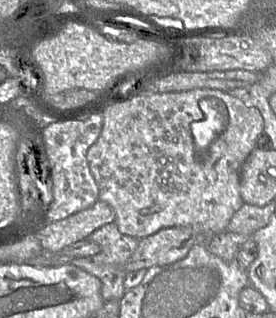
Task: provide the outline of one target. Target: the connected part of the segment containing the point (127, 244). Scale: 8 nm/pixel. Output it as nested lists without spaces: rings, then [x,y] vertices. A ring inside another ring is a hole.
[[[115,222],[96,229],[88,239],[100,246],[100,252],[91,257],[72,259],[70,264],[97,277],[106,298],[121,301],[127,290],[125,264],[140,239],[122,234]]]

